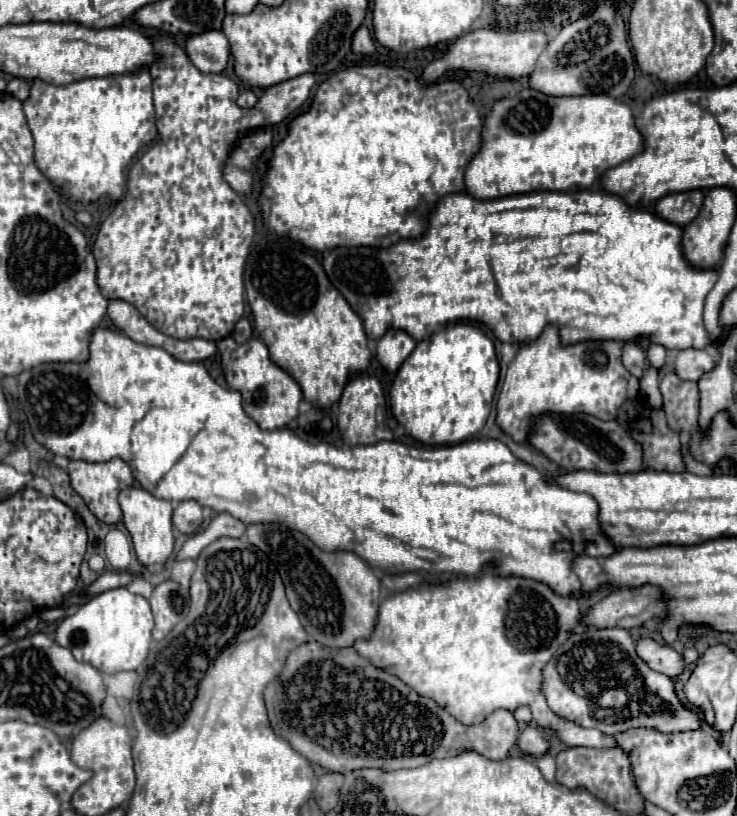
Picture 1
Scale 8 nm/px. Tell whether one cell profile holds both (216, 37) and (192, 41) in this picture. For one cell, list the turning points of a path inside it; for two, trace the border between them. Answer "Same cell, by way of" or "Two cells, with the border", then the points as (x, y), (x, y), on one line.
Same cell, by way of (204, 40)

